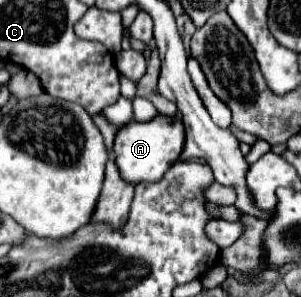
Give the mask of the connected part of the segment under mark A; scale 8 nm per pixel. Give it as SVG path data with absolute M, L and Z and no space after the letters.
M155 115L151 121L145 123L129 123L123 127L115 137L115 161L121 171L121 177L129 183L141 183L141 181L159 181L165 171L177 163L177 157L181 155L181 149L185 145L185 127L179 117L165 117Z

